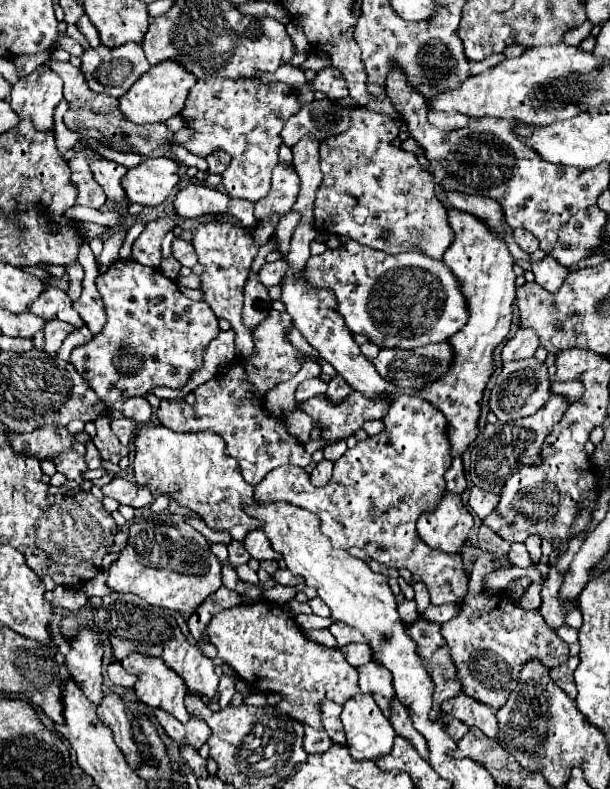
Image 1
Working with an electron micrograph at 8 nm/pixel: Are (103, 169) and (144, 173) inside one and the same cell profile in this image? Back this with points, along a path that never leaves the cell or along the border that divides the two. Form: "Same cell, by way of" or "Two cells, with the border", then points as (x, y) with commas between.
Two cells, with the border (128, 170), (127, 173), (123, 176), (123, 179), (121, 180), (121, 186), (123, 187), (123, 190), (125, 190), (125, 196), (128, 205)

